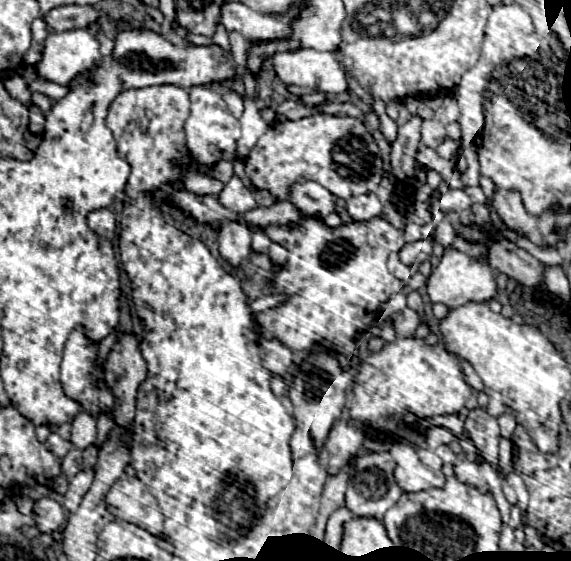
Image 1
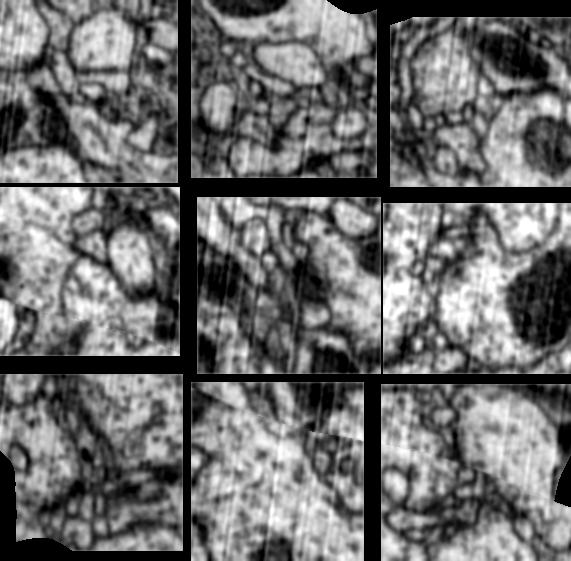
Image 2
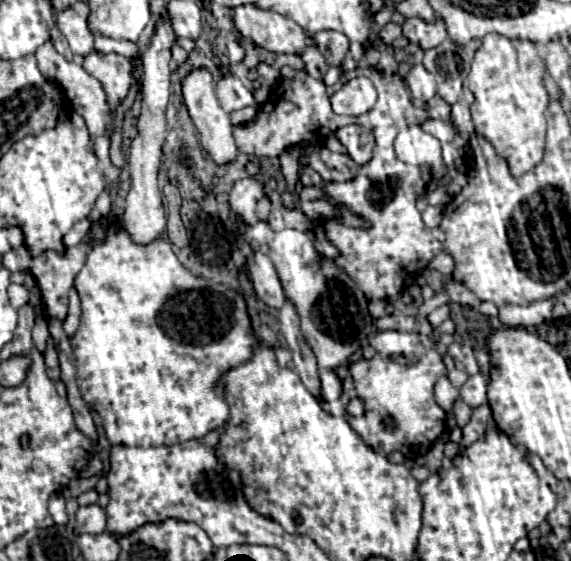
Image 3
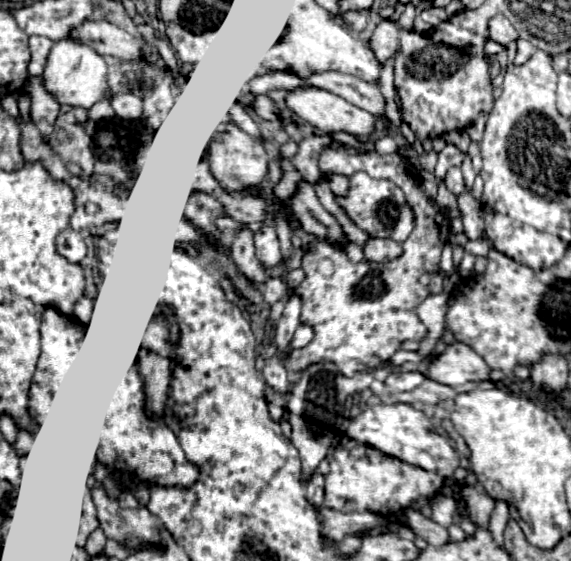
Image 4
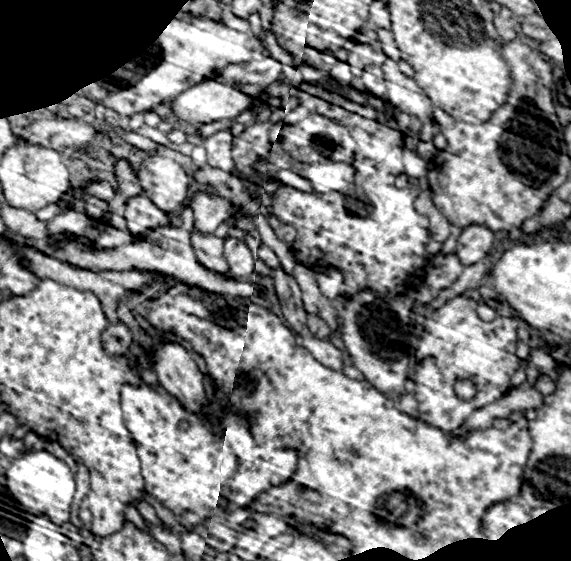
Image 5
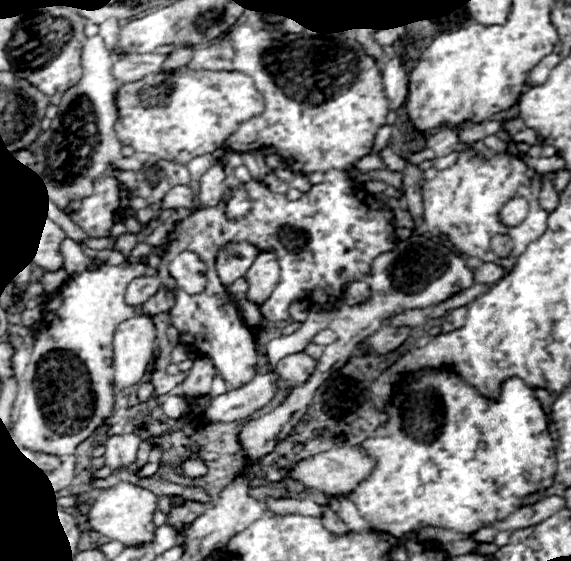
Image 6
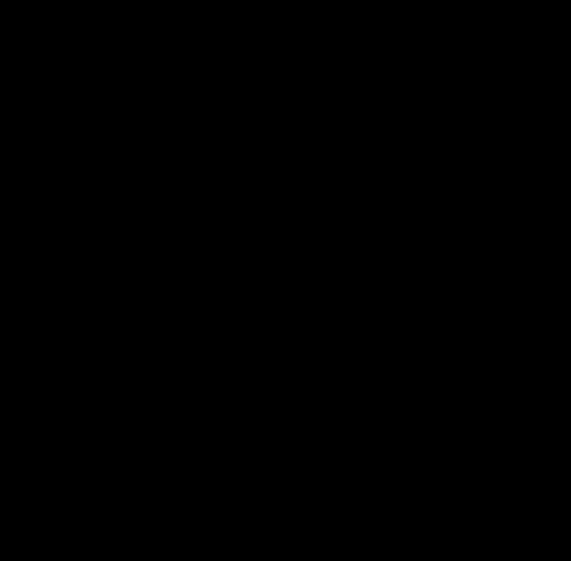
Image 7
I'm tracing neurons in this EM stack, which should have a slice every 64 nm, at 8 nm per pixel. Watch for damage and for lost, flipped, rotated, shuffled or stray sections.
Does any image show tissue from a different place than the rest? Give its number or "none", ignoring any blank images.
none

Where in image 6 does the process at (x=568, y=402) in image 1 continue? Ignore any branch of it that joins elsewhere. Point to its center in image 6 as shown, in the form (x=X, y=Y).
(x=488, y=4)

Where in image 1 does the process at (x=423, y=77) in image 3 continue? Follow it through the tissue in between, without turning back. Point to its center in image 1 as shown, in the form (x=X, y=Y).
(x=433, y=132)

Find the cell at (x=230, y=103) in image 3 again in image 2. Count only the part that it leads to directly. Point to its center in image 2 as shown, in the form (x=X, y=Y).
(x=255, y=126)

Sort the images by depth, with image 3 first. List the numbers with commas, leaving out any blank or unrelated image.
3, 6, 2, 5, 4, 1

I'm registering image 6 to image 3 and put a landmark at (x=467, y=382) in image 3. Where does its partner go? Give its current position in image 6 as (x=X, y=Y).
(x=468, y=135)

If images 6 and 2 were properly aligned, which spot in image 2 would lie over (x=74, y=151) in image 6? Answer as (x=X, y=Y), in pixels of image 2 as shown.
(x=501, y=56)

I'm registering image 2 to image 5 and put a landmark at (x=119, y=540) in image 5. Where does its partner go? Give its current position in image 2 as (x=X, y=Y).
(x=28, y=414)

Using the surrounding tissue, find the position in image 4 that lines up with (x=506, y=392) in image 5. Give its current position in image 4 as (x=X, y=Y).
(x=409, y=509)

